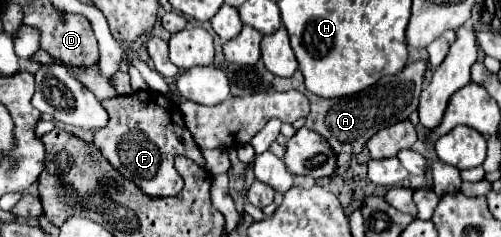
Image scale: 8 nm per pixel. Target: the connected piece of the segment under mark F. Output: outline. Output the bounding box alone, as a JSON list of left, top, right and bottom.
[93,90,205,196]

